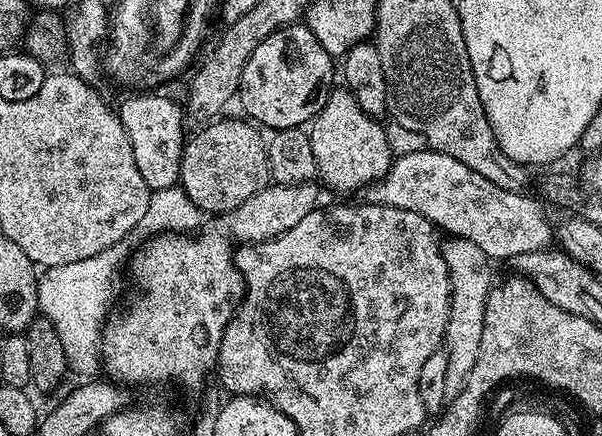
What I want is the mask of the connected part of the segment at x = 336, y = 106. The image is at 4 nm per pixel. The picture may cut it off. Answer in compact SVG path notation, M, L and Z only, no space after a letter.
M349 90L332 91L309 125L317 176L335 192L362 193L387 173L393 159L387 132L376 117L365 114Z

